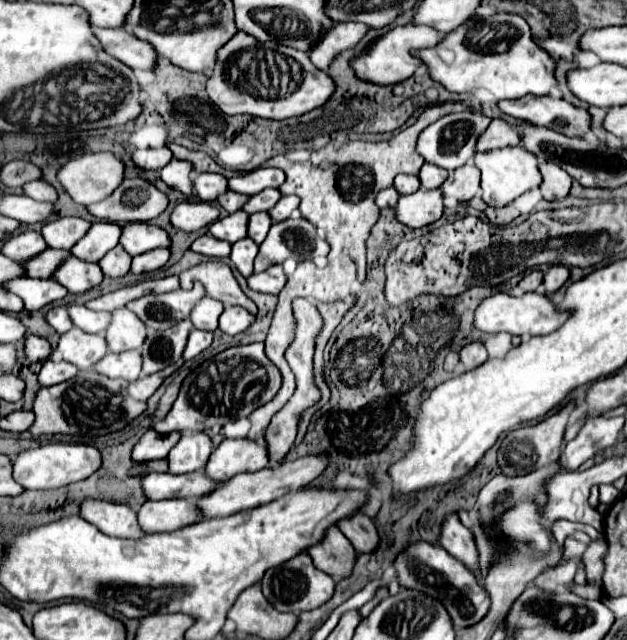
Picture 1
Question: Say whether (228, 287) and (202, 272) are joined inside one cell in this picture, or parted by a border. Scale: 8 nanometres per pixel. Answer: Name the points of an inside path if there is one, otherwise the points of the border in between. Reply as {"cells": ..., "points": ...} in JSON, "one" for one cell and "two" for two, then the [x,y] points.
{"cells":"one","points":[[214,284]]}

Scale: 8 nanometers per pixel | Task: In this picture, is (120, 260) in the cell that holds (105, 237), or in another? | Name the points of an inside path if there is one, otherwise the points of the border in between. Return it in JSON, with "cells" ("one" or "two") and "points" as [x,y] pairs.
{"cells":"two","points":[[98,264],[100,259],[110,249],[114,249],[119,244]]}

